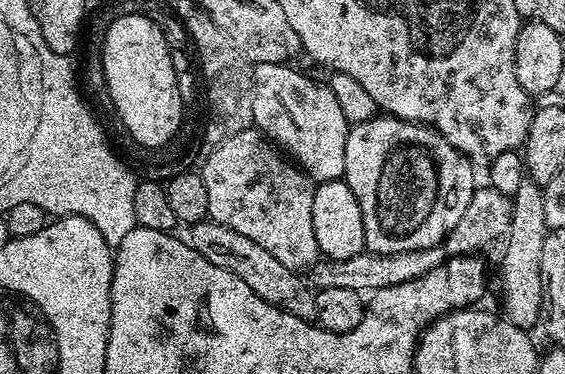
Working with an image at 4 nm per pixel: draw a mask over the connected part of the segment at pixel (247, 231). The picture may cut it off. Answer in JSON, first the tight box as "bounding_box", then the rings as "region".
{"bounding_box":[199,130,322,272],"region":[[[260,130],[235,132],[235,136],[204,155],[203,161],[199,173],[207,188],[212,221],[247,236],[293,271],[305,272],[317,263],[322,252],[319,240],[315,240],[311,216],[314,183],[300,166],[282,156]]]}

